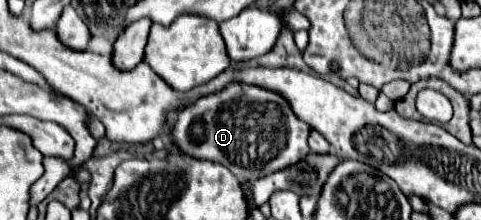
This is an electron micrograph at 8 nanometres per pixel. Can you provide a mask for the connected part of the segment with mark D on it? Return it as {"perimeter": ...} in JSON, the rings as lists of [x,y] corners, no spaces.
{"perimeter":[[[231,81],[219,93],[195,99],[195,103],[189,103],[181,111],[177,111],[177,119],[171,129],[171,139],[183,155],[221,163],[231,173],[235,173],[239,181],[245,179],[245,181],[253,183],[259,177],[277,173],[279,169],[287,169],[295,163],[303,161],[303,157],[307,157],[311,153],[311,149],[307,145],[307,133],[311,133],[311,131],[313,129],[307,123],[303,123],[299,117],[295,117],[295,113],[291,111],[291,107],[287,105],[287,99],[283,95],[279,95],[271,89],[263,89],[259,85]]]}

